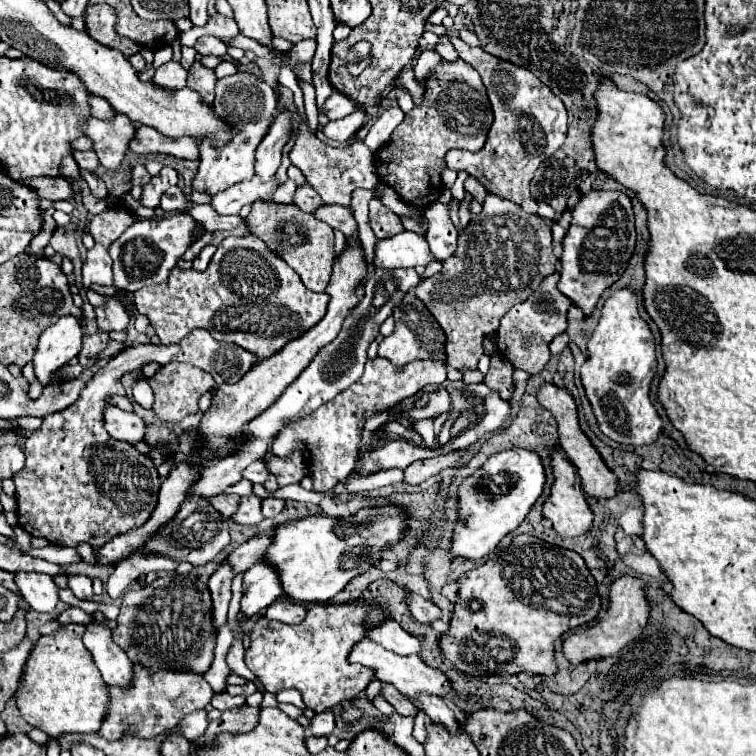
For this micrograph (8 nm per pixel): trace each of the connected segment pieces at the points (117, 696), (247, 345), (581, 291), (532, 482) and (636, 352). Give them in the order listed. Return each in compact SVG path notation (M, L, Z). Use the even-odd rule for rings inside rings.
M135 666L135 680L131 690L111 688L111 708L105 716L105 722L99 734L107 740L119 740L121 734L131 728L139 738L155 738L161 732L175 728L183 716L205 708L215 692L209 688L203 676L191 672L157 672L149 674L145 668Z
M253 234L225 238L205 272L173 268L169 284L139 288L133 298L139 314L149 316L161 344L177 344L191 330L205 328L215 340L233 342L261 360L313 328L329 304L329 294L305 288L293 268Z
M593 190L585 194L573 208L571 226L563 238L561 280L557 288L589 316L605 288L617 282L635 248L635 216L631 200L625 192Z
M513 448L493 454L473 476L459 486L459 524L453 536L453 556L477 560L497 548L513 532L541 498L545 488L545 468L533 450Z
M629 286L615 290L603 304L599 324L589 340L589 358L581 366L581 380L585 394L593 406L593 412L597 416L599 428L605 436L619 444L629 446L643 446L651 444L659 432L661 432L661 416L657 414L657 408L651 402L651 382L657 374L657 356L655 356L655 340L649 324L639 314L639 296Z

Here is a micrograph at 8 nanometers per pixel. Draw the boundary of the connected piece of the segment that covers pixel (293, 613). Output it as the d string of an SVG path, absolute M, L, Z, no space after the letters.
M281 596L279 600L275 600L267 610L265 616L271 620L279 620L285 624L299 624L307 614L307 608L303 604L297 604L293 600L289 600L287 596Z

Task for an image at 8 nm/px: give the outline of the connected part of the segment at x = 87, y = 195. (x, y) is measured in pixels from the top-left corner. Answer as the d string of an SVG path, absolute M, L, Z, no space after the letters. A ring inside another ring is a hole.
M84 179L74 180L74 184L79 185L79 194L83 196L83 204L87 206L87 210L91 212L93 215L100 214L105 209L107 209L107 198L103 200L99 200L95 198L93 194L91 194L87 182Z

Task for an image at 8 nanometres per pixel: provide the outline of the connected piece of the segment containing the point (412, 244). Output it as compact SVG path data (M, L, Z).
M401 232L393 238L385 238L377 242L375 266L377 268L415 268L427 266L433 260L429 252L429 242L425 236L417 236L415 232Z

